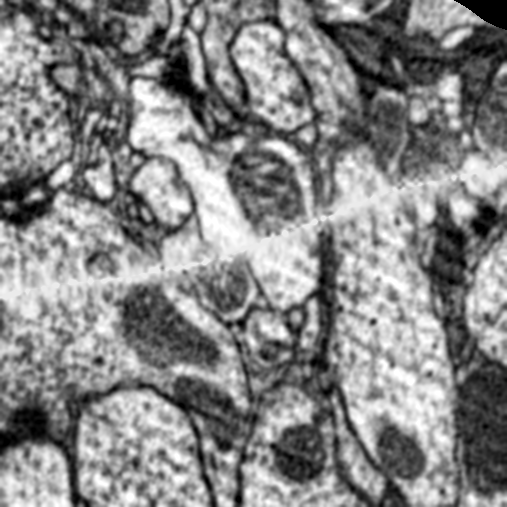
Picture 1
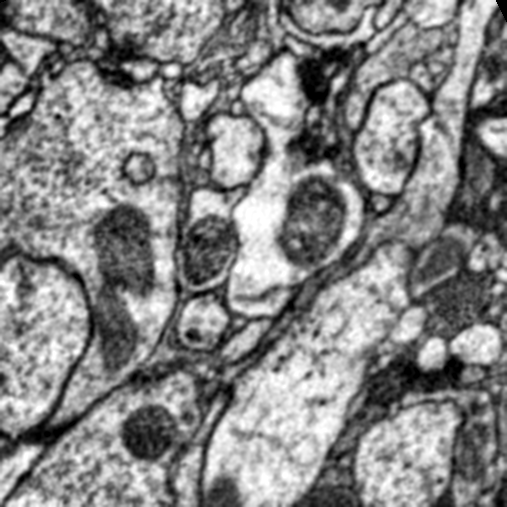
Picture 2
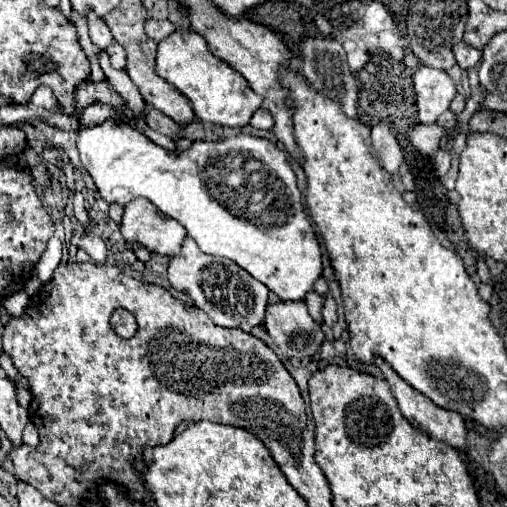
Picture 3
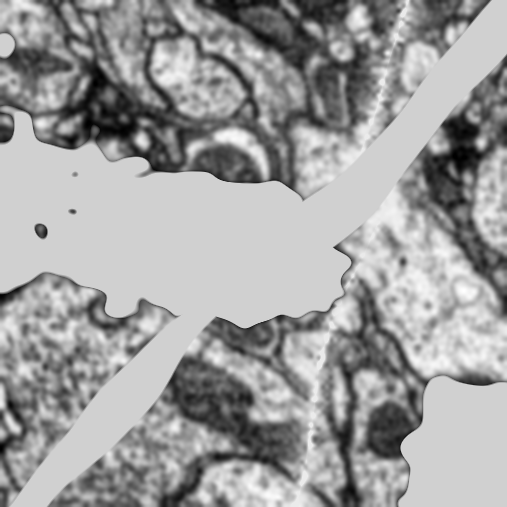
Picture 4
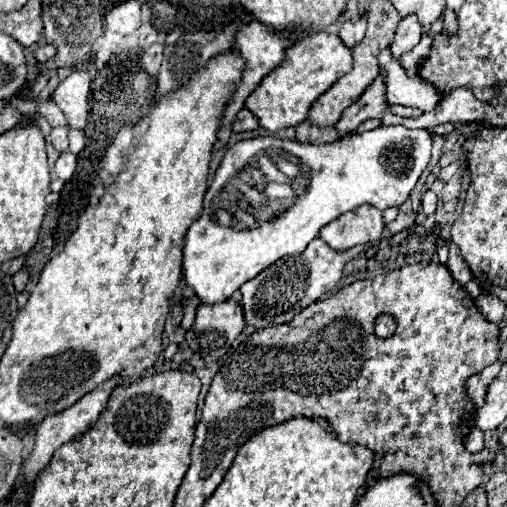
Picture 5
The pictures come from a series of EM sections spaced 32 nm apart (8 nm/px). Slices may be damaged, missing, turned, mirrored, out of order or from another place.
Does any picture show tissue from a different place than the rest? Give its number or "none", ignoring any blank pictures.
none

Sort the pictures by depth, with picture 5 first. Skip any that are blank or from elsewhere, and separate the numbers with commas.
5, 3, 1, 2, 4

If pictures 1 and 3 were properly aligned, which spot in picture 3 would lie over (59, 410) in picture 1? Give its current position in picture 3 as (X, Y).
(130, 478)

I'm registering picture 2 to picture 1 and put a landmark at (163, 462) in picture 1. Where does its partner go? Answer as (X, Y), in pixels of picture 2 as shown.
(41, 346)

